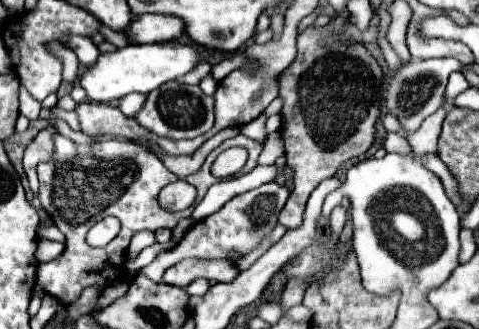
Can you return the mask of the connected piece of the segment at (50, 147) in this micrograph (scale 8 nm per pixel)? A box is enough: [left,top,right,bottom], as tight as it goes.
[24,126,56,196]

